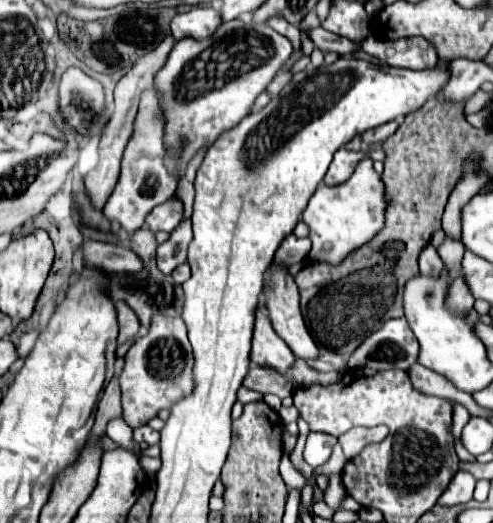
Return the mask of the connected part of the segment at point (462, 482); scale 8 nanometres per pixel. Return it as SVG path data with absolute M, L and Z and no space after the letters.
M460 469L454 475L454 479L450 481L450 487L444 491L444 495L438 499L436 505L440 505L440 507L454 507L454 505L460 505L460 503L468 503L472 499L474 485L476 485L474 475Z

